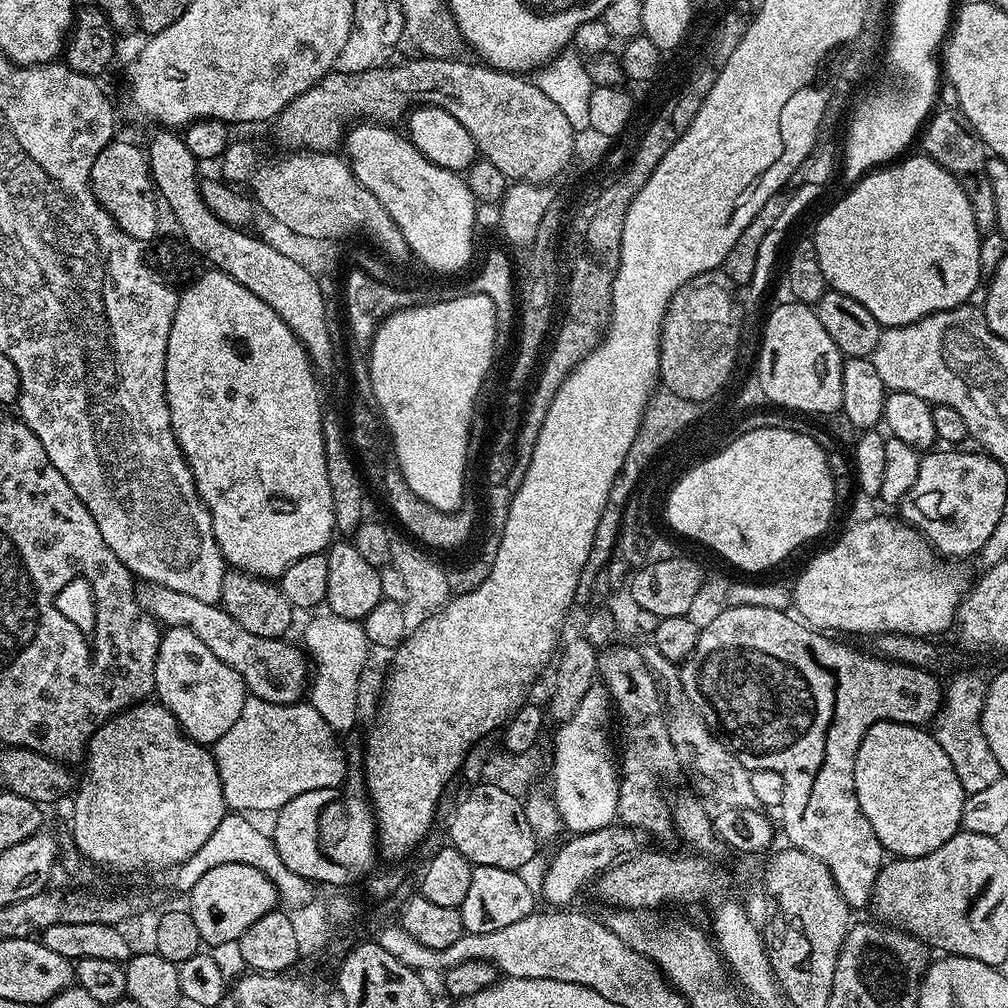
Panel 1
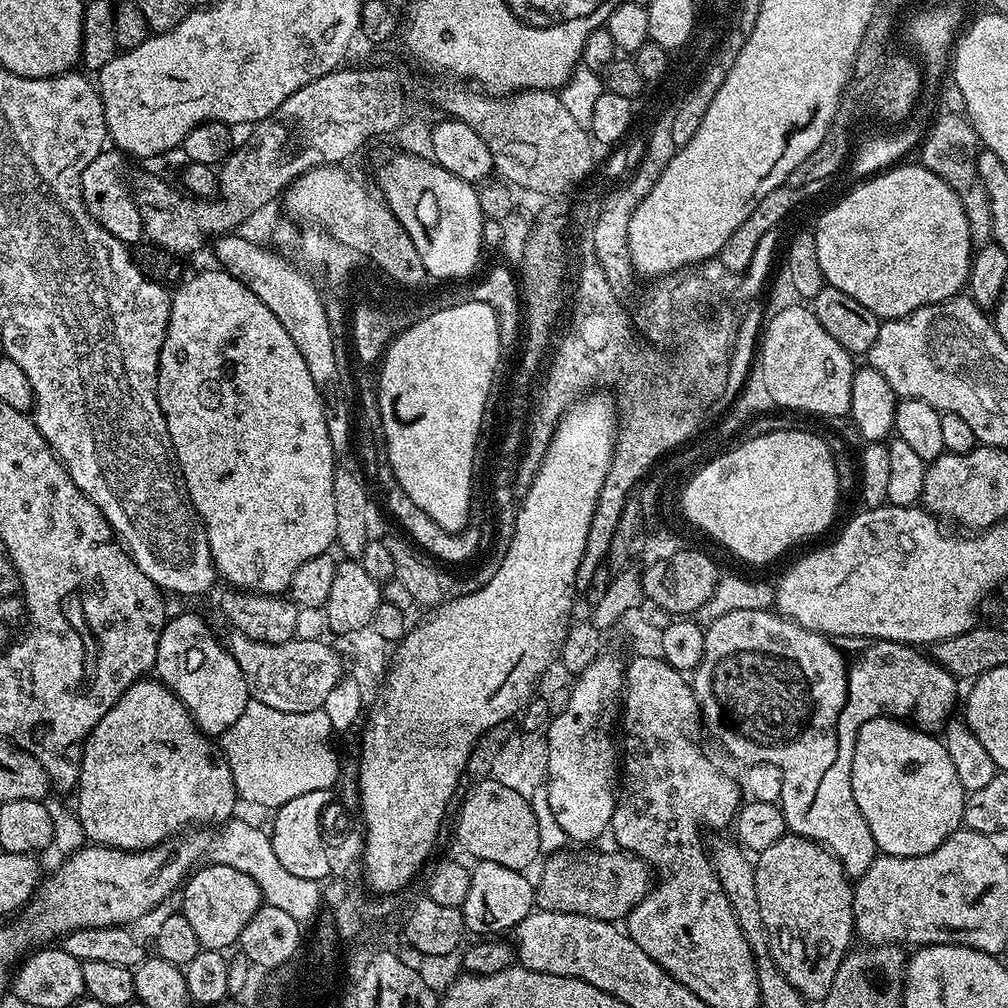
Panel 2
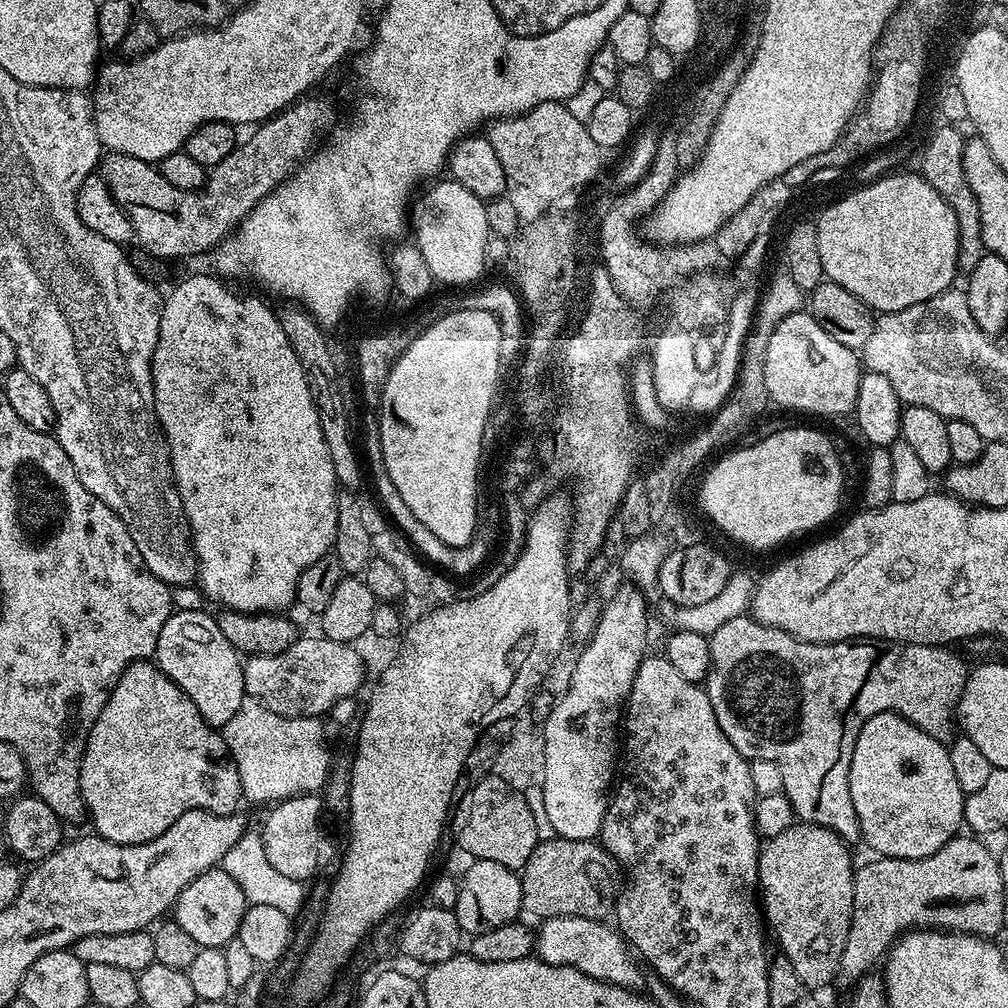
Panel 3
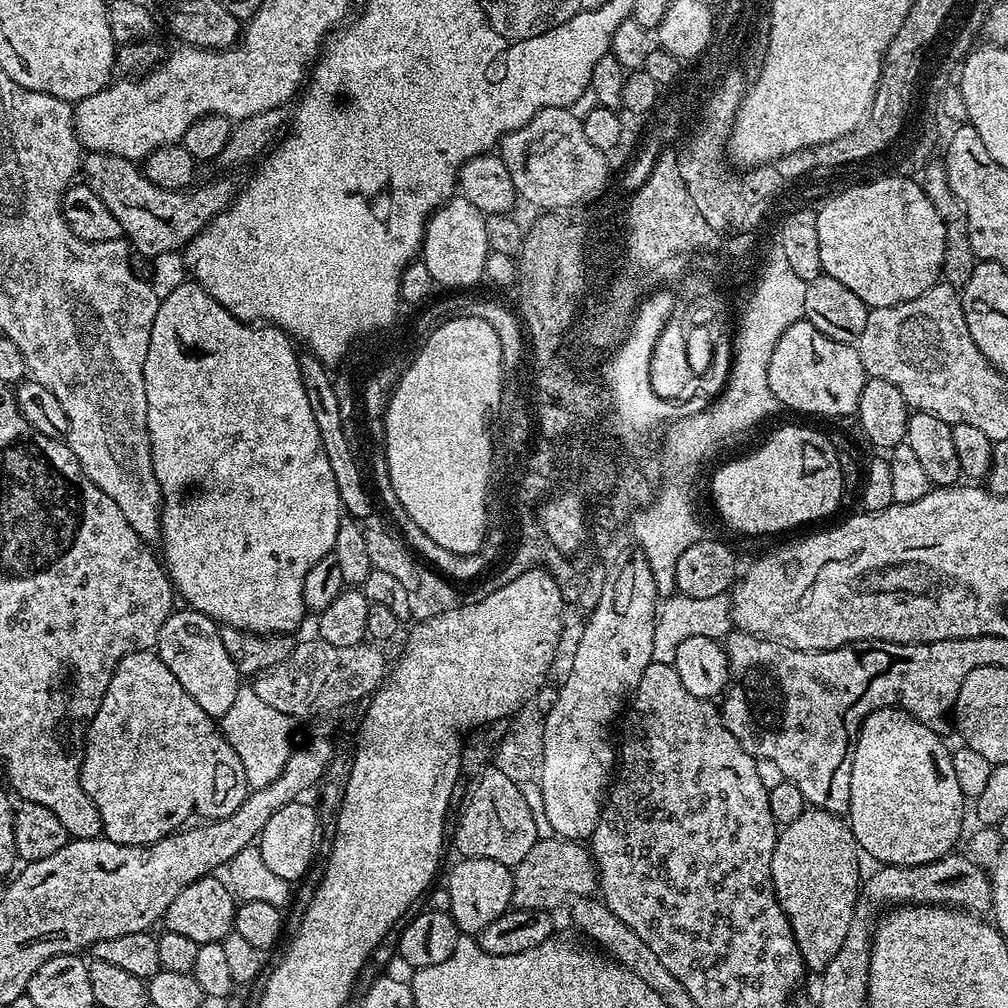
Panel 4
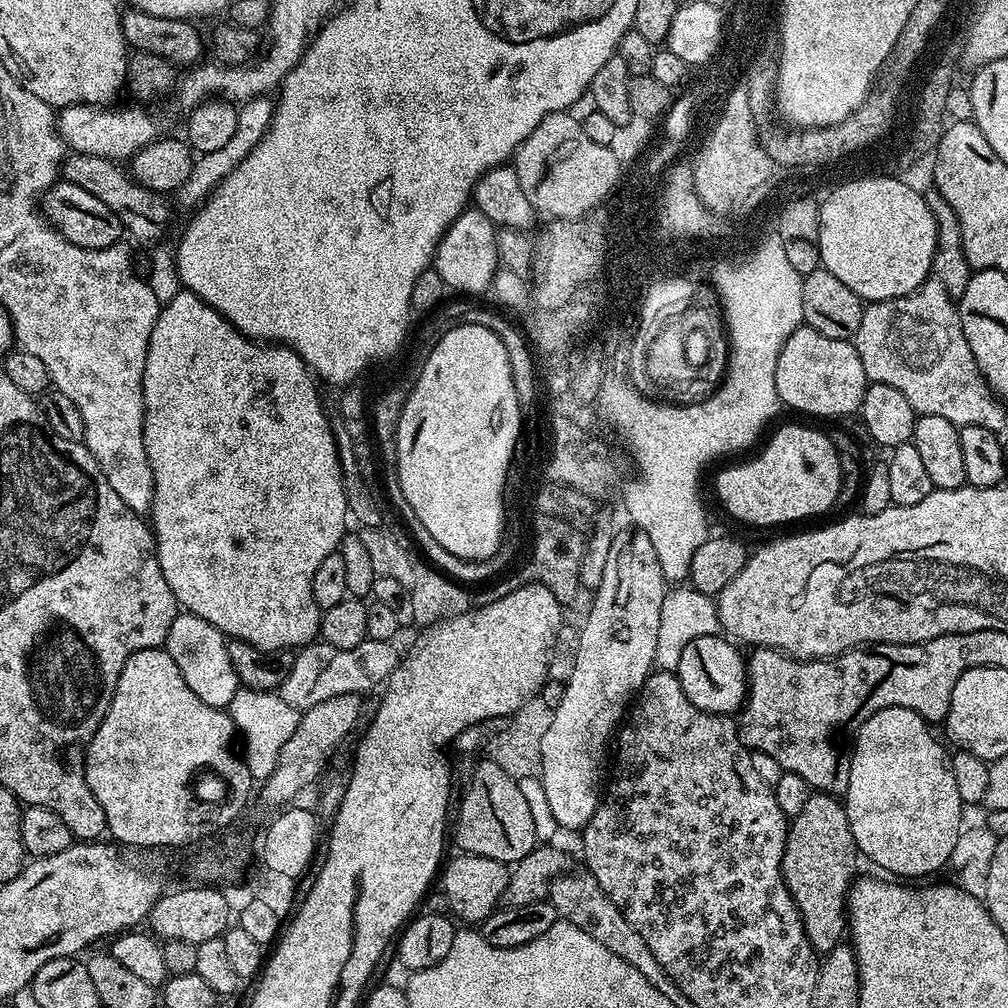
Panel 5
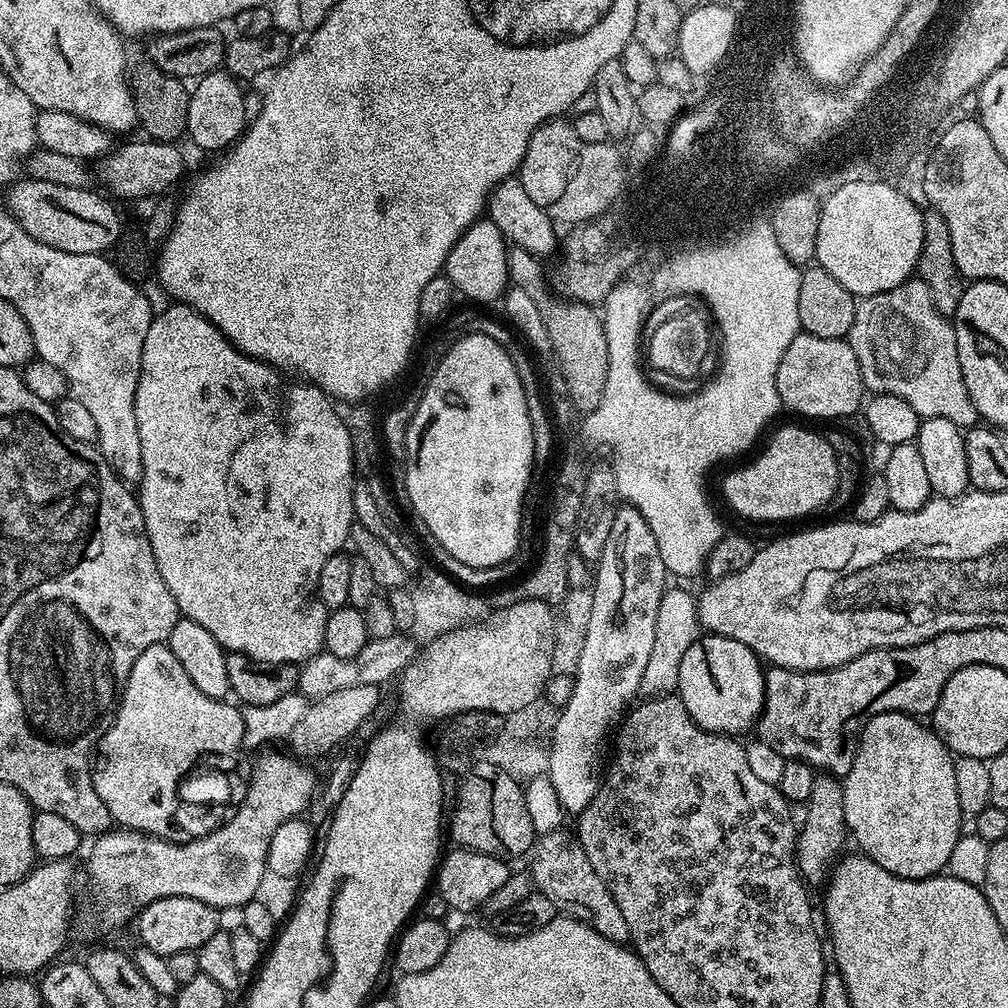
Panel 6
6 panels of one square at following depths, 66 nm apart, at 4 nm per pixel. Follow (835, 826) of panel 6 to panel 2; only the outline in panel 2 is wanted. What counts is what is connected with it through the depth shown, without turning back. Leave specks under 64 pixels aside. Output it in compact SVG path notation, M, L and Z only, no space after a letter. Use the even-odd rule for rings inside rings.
M785 834L782 838L778 838L778 842L774 842L774 846L768 847L758 853L754 860L756 869L756 884L759 909L762 912L762 919L769 928L770 948L773 950L773 960L777 967L781 970L781 974L789 980L794 989L800 991L805 999L809 1002L822 1002L826 998L826 994L830 994L832 983L834 982L834 974L838 974L840 963L844 961L850 949L853 947L854 941L854 921L852 919L852 893L853 885L850 883L850 877L844 873L844 868L838 862L838 858L827 848L823 848L821 844L816 844L812 840L806 839L804 836L793 836Z

